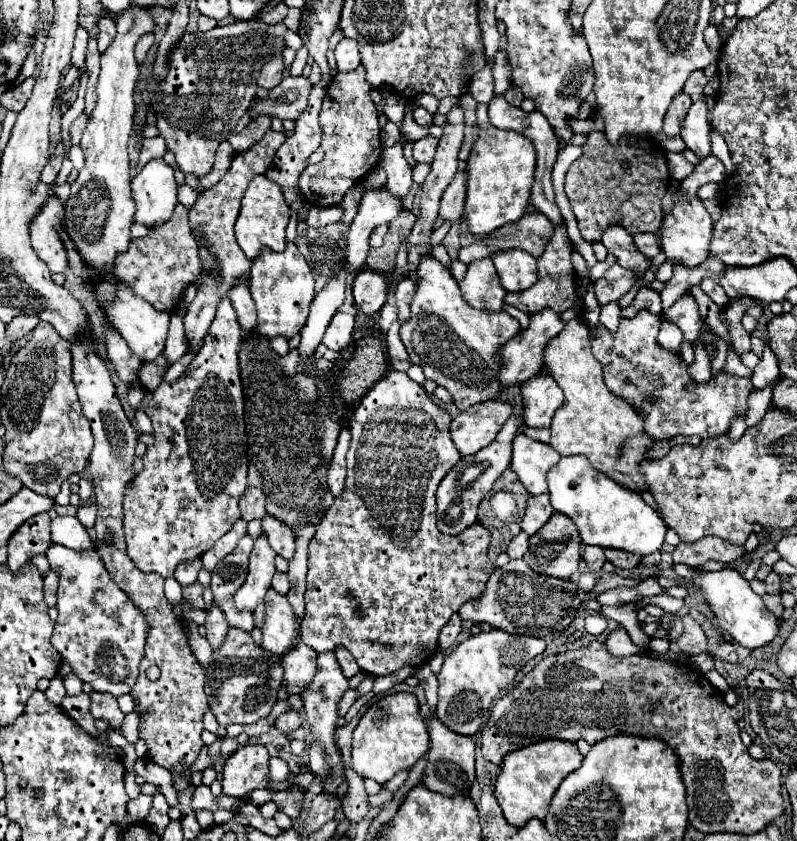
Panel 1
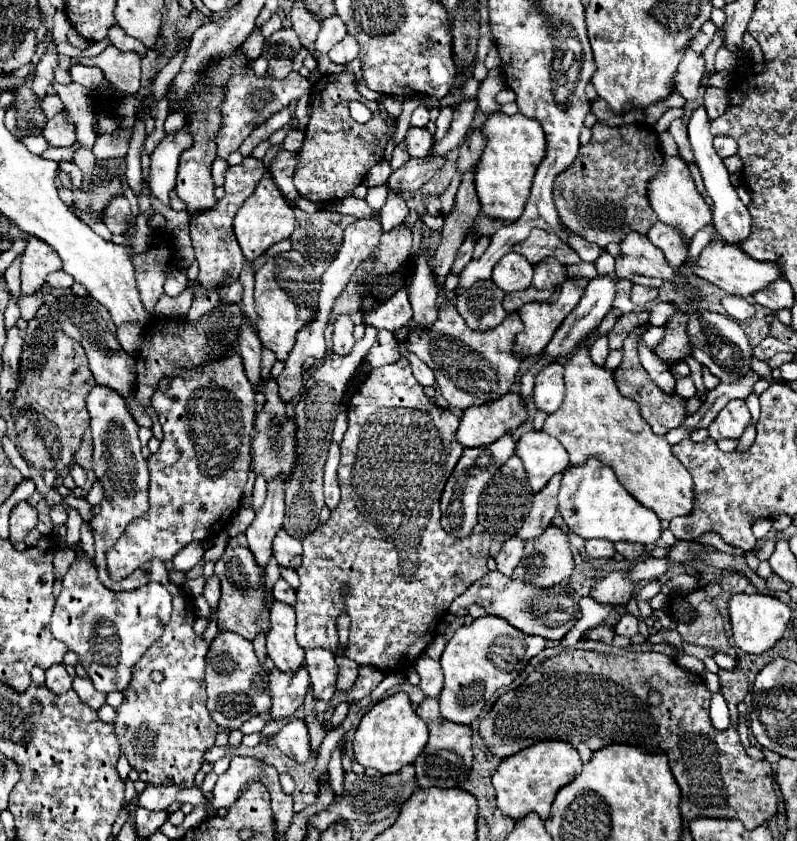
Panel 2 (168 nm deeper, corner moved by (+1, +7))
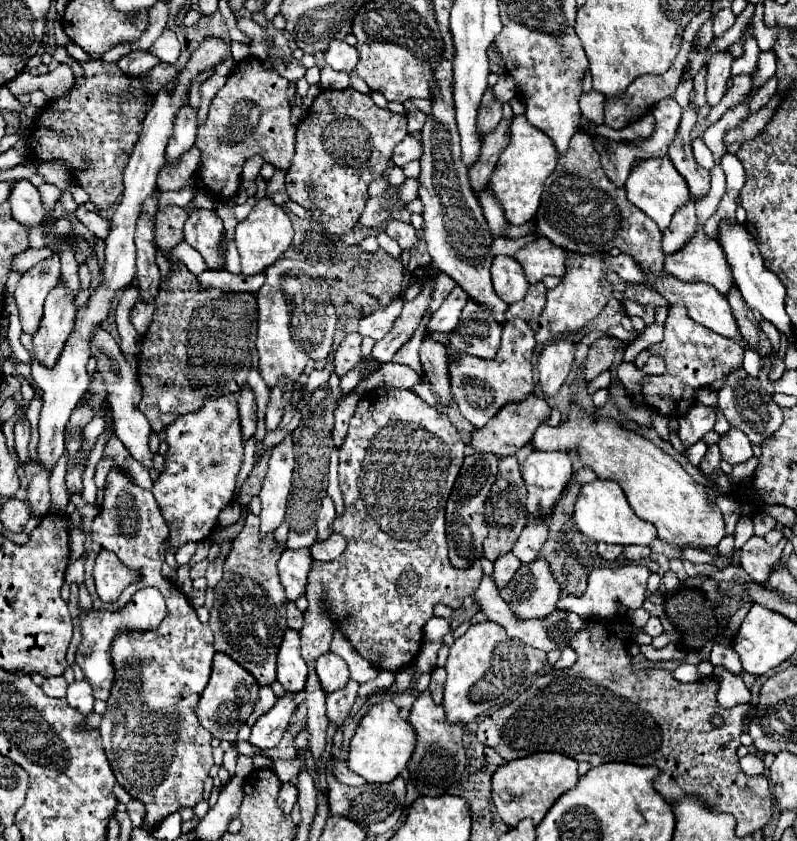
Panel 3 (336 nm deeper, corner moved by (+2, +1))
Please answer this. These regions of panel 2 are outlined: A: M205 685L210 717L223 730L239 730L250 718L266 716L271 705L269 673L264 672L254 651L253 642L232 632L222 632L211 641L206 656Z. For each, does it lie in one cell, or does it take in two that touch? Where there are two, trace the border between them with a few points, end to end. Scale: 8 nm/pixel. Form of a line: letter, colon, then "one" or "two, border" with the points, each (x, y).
A: one

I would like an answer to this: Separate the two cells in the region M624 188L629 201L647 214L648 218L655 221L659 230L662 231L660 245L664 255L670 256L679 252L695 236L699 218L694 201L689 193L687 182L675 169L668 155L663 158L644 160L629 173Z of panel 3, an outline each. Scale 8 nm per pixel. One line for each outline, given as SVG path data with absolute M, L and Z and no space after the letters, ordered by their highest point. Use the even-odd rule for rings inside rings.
M668 155L663 158L650 158L632 169L624 185L629 201L640 211L647 214L648 218L655 221L659 230L664 231L669 227L671 219L687 202L692 201L687 182L684 181L679 171L671 163Z
M692 200L675 213L669 227L662 231L660 245L664 255L670 256L687 246L687 243L695 236L698 225L699 218Z

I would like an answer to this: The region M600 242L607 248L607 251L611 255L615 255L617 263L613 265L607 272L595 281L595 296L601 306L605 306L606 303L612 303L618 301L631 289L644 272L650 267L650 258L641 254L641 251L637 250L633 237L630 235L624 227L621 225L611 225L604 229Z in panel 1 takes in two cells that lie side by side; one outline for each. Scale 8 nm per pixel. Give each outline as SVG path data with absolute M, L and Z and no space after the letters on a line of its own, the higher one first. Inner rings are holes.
M611 225L604 229L600 242L607 248L611 255L615 255L620 267L626 270L638 270L639 275L650 267L650 258L637 250L633 237L621 225Z
M618 264L613 265L607 272L595 281L595 296L601 306L618 301L631 289L639 278L638 270L626 270Z

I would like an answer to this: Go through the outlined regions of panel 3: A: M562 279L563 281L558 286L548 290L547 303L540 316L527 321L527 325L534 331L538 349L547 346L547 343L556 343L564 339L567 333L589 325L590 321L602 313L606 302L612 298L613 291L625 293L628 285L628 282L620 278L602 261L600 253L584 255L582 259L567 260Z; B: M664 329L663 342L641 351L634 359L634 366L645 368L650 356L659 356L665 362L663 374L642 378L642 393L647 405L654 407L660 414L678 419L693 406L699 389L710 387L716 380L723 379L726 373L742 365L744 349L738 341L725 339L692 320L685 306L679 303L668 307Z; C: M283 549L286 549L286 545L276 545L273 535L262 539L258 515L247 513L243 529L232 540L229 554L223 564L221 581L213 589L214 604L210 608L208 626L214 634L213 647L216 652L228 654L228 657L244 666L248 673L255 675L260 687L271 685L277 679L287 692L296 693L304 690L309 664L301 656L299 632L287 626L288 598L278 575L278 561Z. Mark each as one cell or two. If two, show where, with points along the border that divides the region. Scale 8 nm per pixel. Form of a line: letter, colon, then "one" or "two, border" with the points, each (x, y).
A: one
B: one
C: two, border (288, 627), (282, 635), (275, 656), (276, 678)

